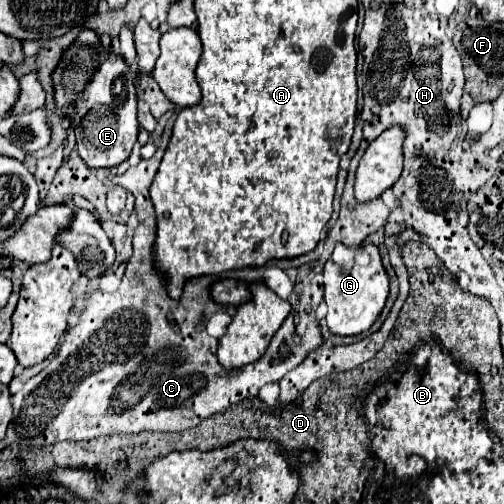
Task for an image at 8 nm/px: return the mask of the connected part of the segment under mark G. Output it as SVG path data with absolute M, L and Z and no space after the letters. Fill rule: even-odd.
M338 244L324 266L324 302L328 304L326 326L332 334L354 336L370 330L378 320L388 298L388 274L382 266L380 250L374 244L368 244L360 250L352 250L344 244ZM360 258L368 258L362 262Z

